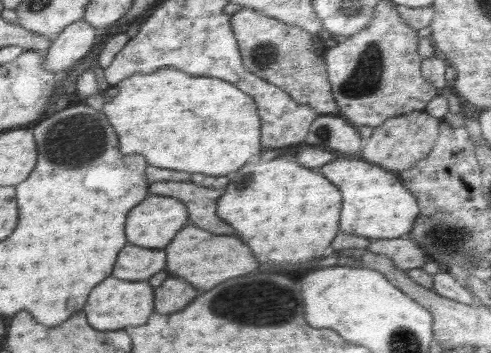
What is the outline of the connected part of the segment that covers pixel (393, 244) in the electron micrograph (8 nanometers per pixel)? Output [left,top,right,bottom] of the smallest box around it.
[366,236,429,270]

